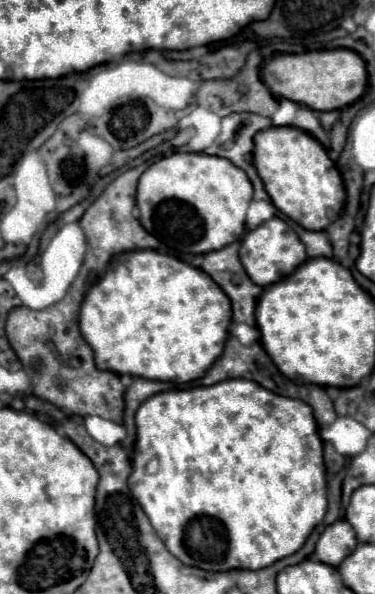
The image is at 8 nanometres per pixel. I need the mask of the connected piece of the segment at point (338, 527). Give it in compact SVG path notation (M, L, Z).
M339 519L319 537L315 545L315 557L327 565L337 567L347 555L351 555L351 551L355 551L355 547L357 539L353 527L345 519Z

